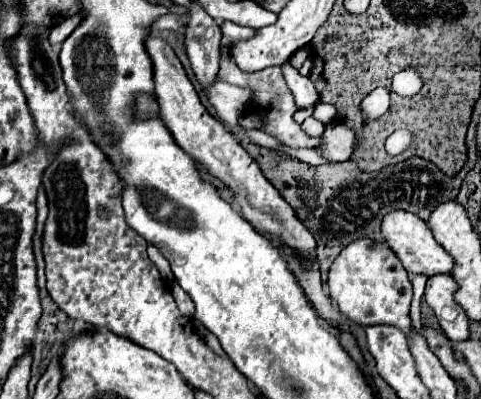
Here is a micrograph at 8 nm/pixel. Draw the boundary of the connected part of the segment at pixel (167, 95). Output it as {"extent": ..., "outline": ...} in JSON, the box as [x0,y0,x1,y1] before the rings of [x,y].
{"extent":[145,35,315,257],"outline":[[[147,35],[145,49],[153,63],[153,83],[155,83],[155,93],[161,105],[161,119],[165,127],[169,129],[169,133],[173,135],[175,143],[195,161],[205,165],[213,177],[217,177],[229,189],[233,189],[233,205],[241,209],[243,217],[251,225],[255,225],[257,229],[263,229],[269,235],[279,237],[285,245],[289,245],[301,257],[311,257],[315,253],[313,235],[297,219],[295,211],[279,195],[279,191],[263,177],[257,161],[241,147],[235,133],[231,133],[221,121],[211,117],[209,111],[201,105],[199,95],[193,83],[189,81],[173,47],[165,43],[161,37]]]}

